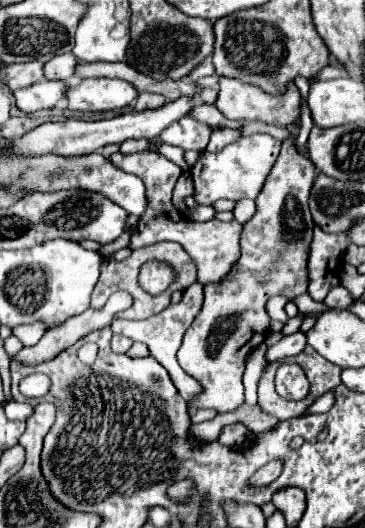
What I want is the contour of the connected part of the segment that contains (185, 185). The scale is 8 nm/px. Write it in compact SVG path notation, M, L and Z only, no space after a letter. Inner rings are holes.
M184 171L174 187L174 206L182 213L188 214L188 209L184 203L184 197L186 195L192 195L194 193L194 183L192 183L192 177L190 177L190 171Z

